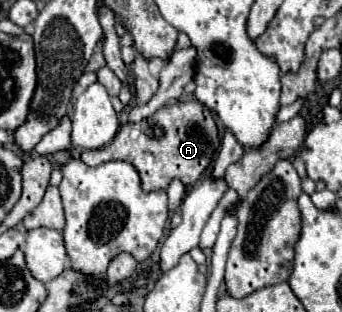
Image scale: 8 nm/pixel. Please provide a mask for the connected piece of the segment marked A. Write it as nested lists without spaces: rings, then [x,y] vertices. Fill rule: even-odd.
[[[189,100],[169,102],[161,106],[151,118],[145,118],[139,124],[123,124],[111,144],[99,150],[83,150],[79,158],[87,166],[99,166],[109,160],[125,160],[137,168],[143,190],[153,192],[165,190],[173,178],[183,180],[185,186],[193,186],[209,166],[217,148],[219,132],[211,110],[197,100]]]

